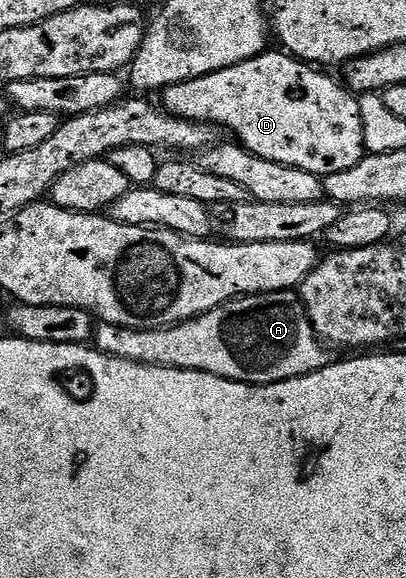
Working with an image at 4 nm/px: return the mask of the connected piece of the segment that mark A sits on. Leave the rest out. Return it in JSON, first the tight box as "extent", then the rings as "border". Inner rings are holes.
{"extent":[94,290,332,386],"border":[[[294,290],[243,294],[212,312],[163,330],[120,328],[103,322],[95,329],[94,342],[97,349],[120,360],[160,368],[203,370],[250,386],[303,378],[323,370],[332,361],[331,351],[306,315],[301,293]]]}

